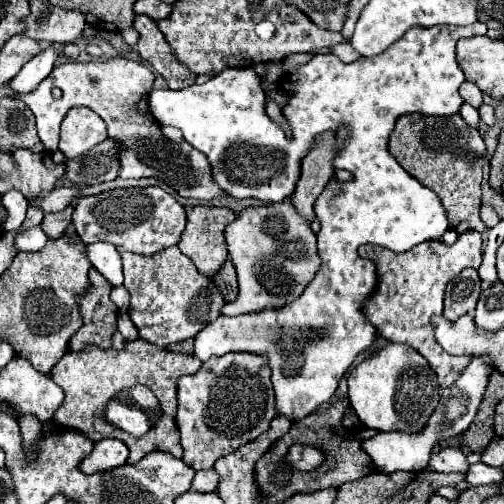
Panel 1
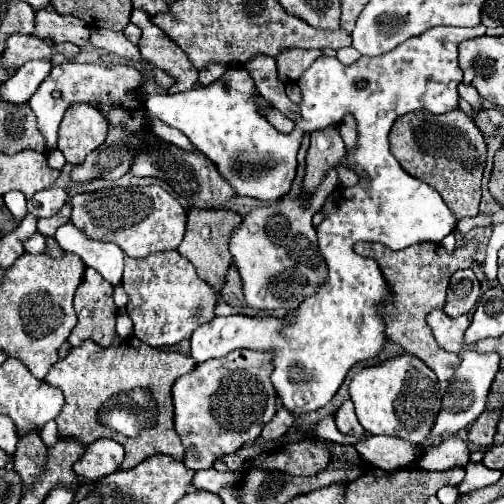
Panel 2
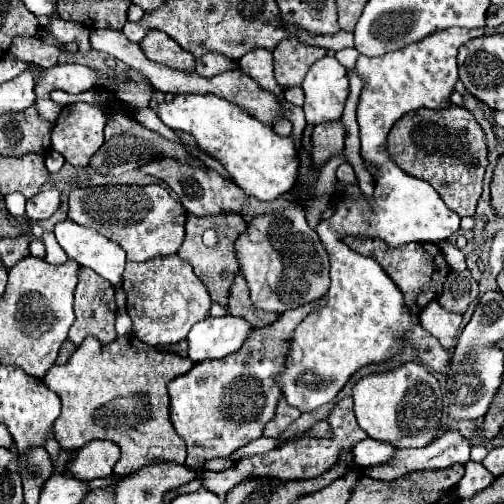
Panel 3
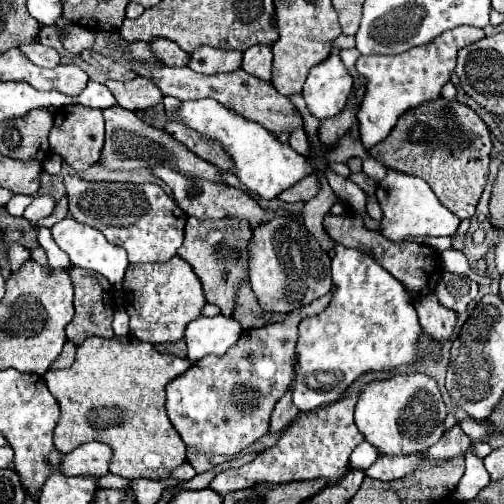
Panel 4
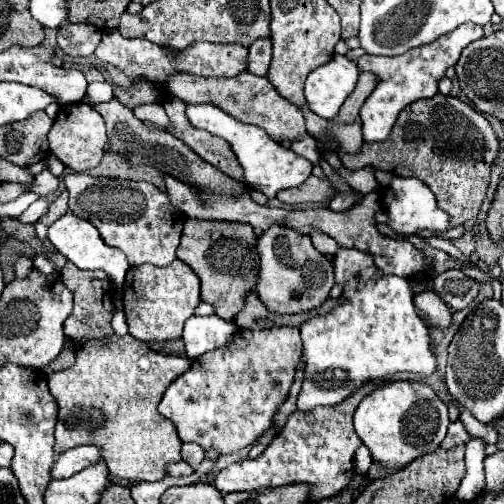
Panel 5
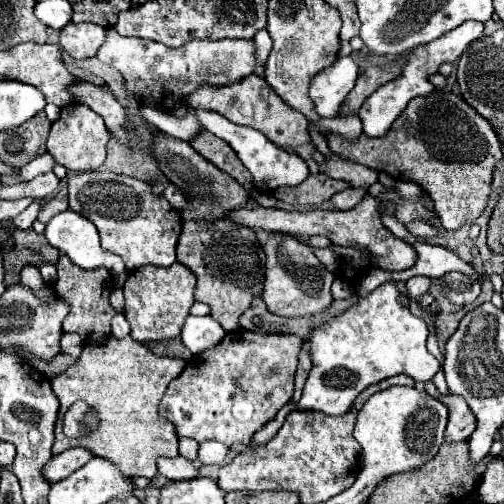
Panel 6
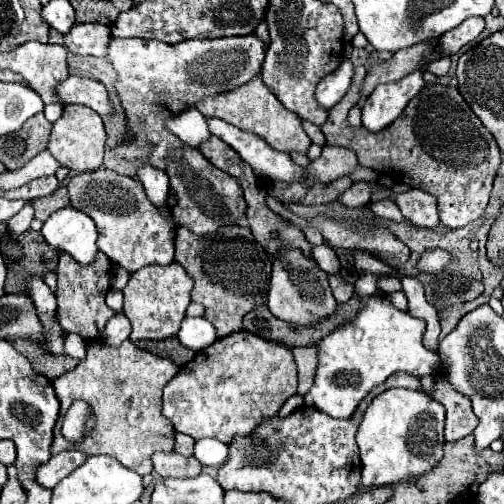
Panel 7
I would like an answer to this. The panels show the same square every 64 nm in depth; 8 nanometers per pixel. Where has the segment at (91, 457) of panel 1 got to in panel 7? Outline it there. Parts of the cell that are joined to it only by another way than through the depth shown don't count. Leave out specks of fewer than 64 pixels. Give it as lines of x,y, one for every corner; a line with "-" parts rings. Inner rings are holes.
66,450
56,456
52,456
48,462
40,464
36,468
36,482
48,490
52,490
62,478
66,478
70,472
74,472
80,464
84,464
86,456
78,450

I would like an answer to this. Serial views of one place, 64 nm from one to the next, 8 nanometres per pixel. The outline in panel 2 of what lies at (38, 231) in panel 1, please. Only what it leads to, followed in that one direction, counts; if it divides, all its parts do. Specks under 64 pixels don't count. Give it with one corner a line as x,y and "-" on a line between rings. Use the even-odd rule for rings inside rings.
36,232
30,240
24,242
24,250
30,252
30,254
40,254
40,252
44,252
44,250
46,250
46,238
44,238
40,232

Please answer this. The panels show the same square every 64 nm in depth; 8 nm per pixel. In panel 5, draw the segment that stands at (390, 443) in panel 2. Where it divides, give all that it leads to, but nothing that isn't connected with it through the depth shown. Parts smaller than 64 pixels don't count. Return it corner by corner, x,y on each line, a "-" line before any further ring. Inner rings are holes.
360,446
356,450
356,454
354,454
354,466
356,466
356,470
364,476
370,470
370,464
372,464
372,458
368,456
368,450
364,446

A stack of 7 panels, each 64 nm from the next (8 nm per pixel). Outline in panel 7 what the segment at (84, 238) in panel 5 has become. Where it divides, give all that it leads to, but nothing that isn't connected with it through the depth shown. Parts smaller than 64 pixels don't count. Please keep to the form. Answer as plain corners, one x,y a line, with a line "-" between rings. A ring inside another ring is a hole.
72,206
56,210
44,222
40,232
50,246
54,246
60,252
68,252
80,264
90,264
98,254
98,232
94,220

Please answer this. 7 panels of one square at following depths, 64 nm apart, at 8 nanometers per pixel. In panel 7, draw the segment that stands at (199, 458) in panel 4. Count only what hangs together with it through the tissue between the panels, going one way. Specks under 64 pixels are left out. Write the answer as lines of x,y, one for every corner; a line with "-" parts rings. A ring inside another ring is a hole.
176,432
176,448
174,448
176,452
180,452
182,456
190,456
192,454
192,444
194,444
194,440
190,436

